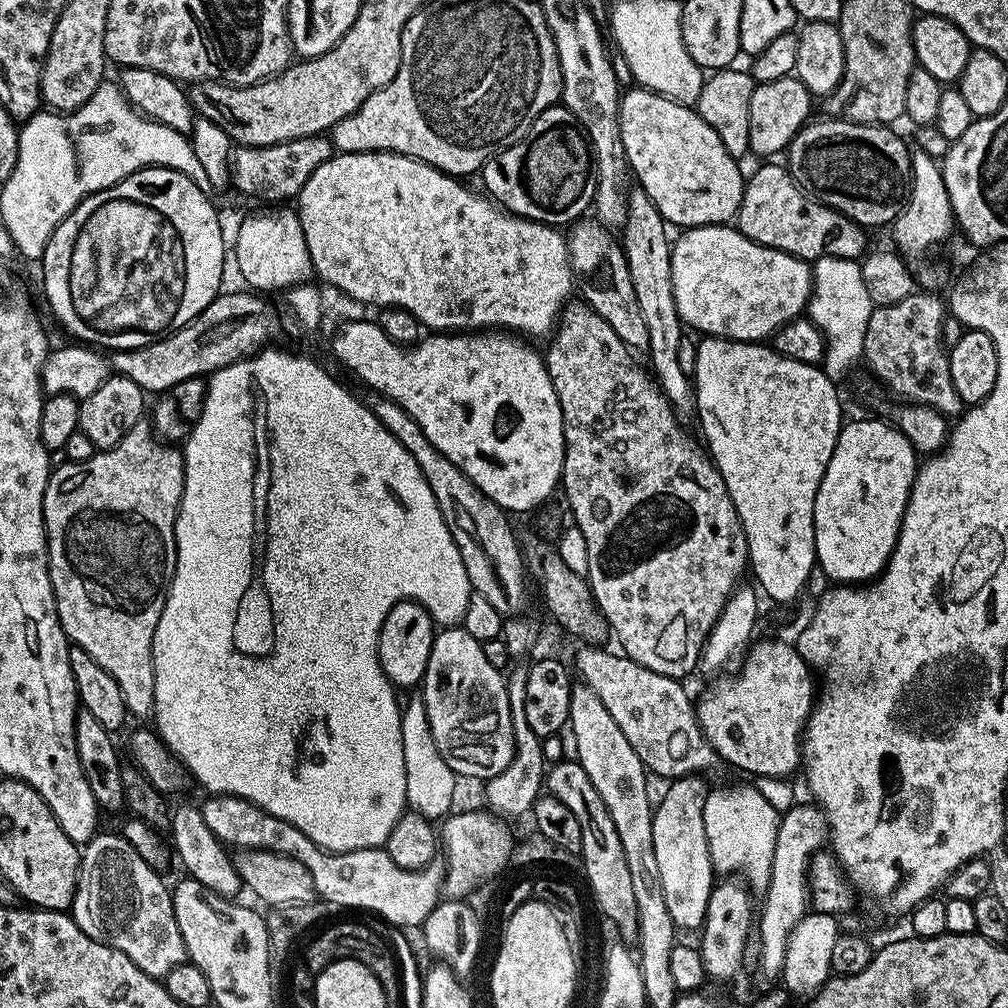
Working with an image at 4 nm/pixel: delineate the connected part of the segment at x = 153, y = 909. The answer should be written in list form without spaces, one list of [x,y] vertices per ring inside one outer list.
[[[97,833],[83,845],[70,915],[82,934],[114,950],[122,950],[122,954],[126,954],[126,958],[130,958],[138,970],[148,976],[162,978],[174,970],[174,966],[185,963],[188,954],[174,918],[172,893],[161,879],[163,877],[142,860],[130,843],[120,834],[114,834]]]

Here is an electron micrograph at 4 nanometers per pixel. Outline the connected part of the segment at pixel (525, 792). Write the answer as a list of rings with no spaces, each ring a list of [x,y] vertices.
[[[524,662],[517,664],[520,665],[516,669],[513,667],[506,676],[508,701],[510,702],[510,714],[512,715],[512,742],[514,745],[512,761],[510,766],[506,766],[506,770],[502,770],[502,774],[498,774],[494,779],[483,785],[484,800],[488,803],[485,804],[487,811],[501,818],[509,818],[508,816],[527,817],[532,811],[532,803],[534,803],[537,796],[541,795],[542,785],[546,780],[543,748],[545,745],[540,737],[536,736],[530,726],[527,725],[525,711],[523,710],[526,702],[529,665]]]

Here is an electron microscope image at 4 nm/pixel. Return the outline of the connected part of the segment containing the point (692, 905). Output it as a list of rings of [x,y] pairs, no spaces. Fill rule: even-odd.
[[[699,775],[684,776],[673,779],[668,789],[664,792],[660,804],[655,805],[652,814],[652,837],[654,838],[654,854],[658,858],[664,856],[677,856],[684,860],[681,864],[667,864],[661,862],[658,866],[657,876],[661,882],[662,894],[665,895],[666,910],[669,912],[671,923],[678,929],[699,929],[704,923],[706,906],[710,902],[710,894],[714,887],[714,869],[711,863],[691,864],[688,860],[696,860],[703,857],[708,850],[708,843],[703,831],[688,832],[688,808],[699,809],[706,787]]]

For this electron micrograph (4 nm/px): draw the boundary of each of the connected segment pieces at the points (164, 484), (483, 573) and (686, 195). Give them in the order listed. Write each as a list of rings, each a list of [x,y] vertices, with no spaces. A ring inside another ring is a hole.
[[[142,418],[124,435],[122,442],[113,448],[97,450],[86,462],[64,462],[53,467],[52,476],[46,486],[44,495],[44,529],[48,539],[48,569],[50,570],[50,586],[54,590],[54,602],[58,610],[58,618],[64,633],[75,647],[86,650],[114,682],[118,682],[118,690],[122,690],[122,698],[128,707],[129,717],[148,716],[154,712],[154,662],[152,661],[152,643],[154,630],[158,626],[158,618],[162,618],[164,603],[168,597],[168,587],[172,584],[176,569],[176,515],[180,513],[180,499],[184,493],[184,454],[179,447],[169,446],[161,442],[151,423]]]
[[[376,394],[371,397],[370,407],[372,413],[410,450],[414,462],[422,470],[422,478],[426,478],[426,483],[430,485],[430,491],[434,493],[434,502],[438,502],[438,510],[458,546],[458,554],[462,554],[462,566],[466,566],[468,581],[472,584],[473,592],[482,594],[482,598],[487,598],[494,605],[494,610],[498,610],[505,618],[516,618],[521,615],[524,608],[524,599],[528,596],[528,588],[524,585],[524,572],[526,565],[518,543],[517,533],[512,533],[512,528],[508,525],[509,513],[505,509],[499,508],[497,504],[450,458],[443,456],[435,446],[422,434],[422,426],[402,410],[400,404],[395,404],[392,400],[387,400],[385,396]]]
[[[632,86],[621,95],[620,98],[620,137],[622,138],[622,146],[624,147],[624,159],[627,167],[636,175],[635,183],[644,189],[646,195],[654,202],[658,211],[662,214],[662,218],[669,225],[681,224],[681,229],[703,228],[705,224],[727,225],[729,221],[736,215],[736,211],[740,208],[740,203],[744,197],[744,185],[746,183],[745,173],[740,173],[737,157],[732,156],[726,150],[726,146],[722,146],[722,138],[718,138],[718,134],[712,126],[706,123],[696,111],[695,107],[679,104],[677,100],[671,100],[669,96],[659,96],[656,92],[651,92],[648,88]]]

